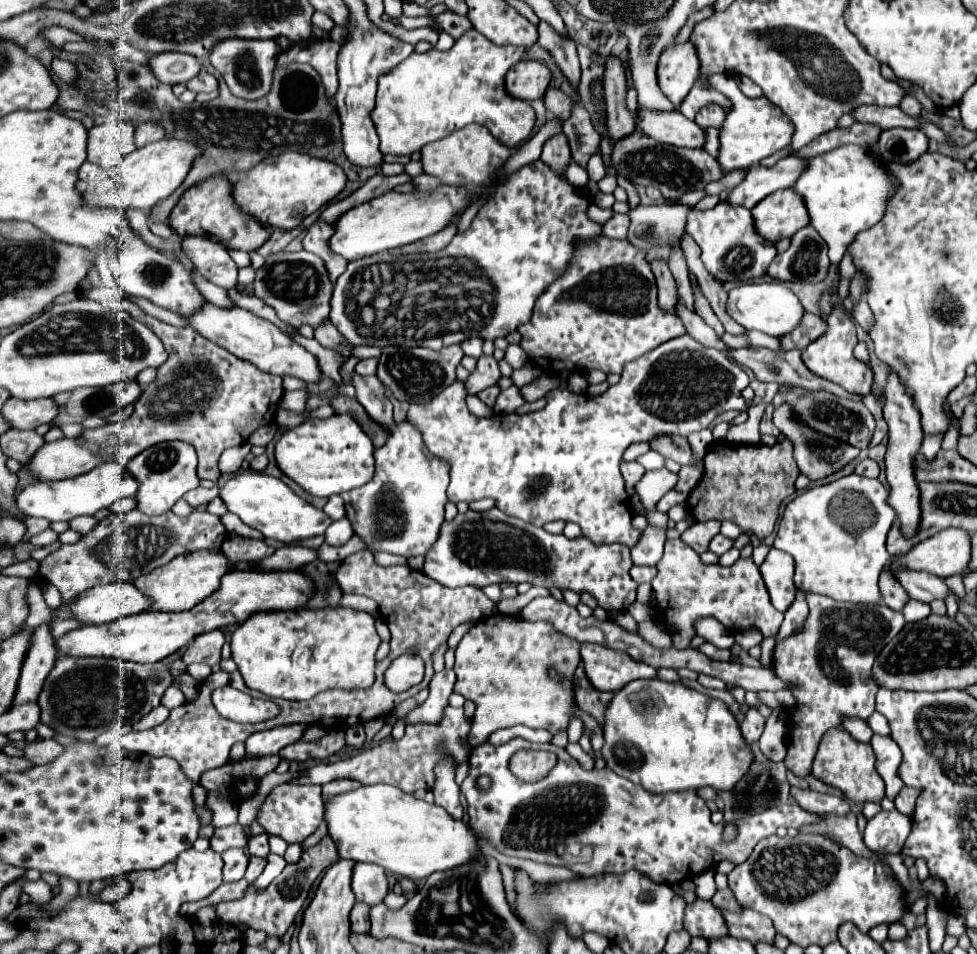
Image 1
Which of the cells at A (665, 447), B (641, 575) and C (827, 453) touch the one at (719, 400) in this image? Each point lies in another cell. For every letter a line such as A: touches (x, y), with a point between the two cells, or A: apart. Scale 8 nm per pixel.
A: touches (667, 433)
B: touches (644, 565)
C: apart

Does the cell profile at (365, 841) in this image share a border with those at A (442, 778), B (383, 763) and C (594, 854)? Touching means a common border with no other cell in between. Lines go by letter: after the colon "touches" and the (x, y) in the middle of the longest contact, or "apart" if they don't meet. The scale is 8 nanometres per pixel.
A: touches (446, 811)
B: touches (389, 784)
C: touches (474, 830)

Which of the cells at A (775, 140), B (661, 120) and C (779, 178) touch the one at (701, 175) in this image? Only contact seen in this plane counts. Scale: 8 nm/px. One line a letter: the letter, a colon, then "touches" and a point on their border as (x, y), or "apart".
A: touches (719, 166)
B: touches (666, 144)
C: apart

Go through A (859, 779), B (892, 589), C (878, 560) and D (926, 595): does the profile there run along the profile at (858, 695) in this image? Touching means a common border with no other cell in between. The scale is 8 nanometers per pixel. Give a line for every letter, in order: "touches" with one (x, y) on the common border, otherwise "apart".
A: touches (818, 745)
B: touches (889, 606)
C: touches (842, 601)
D: apart

